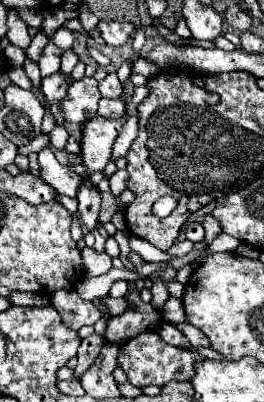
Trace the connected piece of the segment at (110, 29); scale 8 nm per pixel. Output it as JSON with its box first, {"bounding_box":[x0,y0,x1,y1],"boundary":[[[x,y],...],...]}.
{"bounding_box":[97,21,135,45],"boundary":[[[99,21],[97,31],[109,45],[125,45],[129,37],[135,33],[133,23],[123,23],[123,21]]]}

